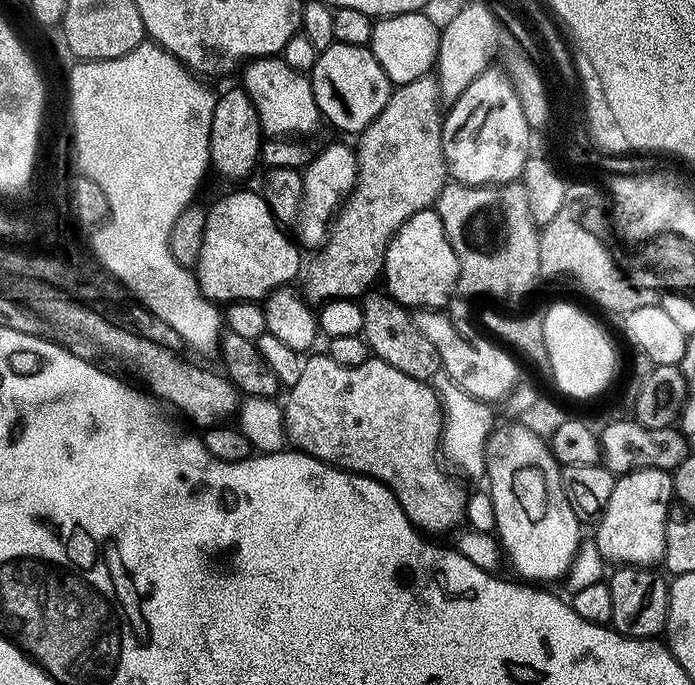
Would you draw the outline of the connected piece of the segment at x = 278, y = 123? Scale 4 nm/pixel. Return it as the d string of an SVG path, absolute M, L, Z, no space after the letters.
M264 56L261 60L250 60L243 65L244 93L254 102L260 124L272 138L304 138L307 132L322 124L318 102L314 102L312 81L305 73L290 70L282 58Z

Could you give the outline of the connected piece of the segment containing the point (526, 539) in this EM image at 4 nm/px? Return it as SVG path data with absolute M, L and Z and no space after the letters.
M504 422L488 438L484 447L484 470L486 473L486 491L491 496L494 508L494 535L499 547L508 555L508 564L517 572L515 575L524 582L544 582L556 580L567 573L577 548L582 542L580 536L581 517L570 510L566 494L562 494L560 481L561 465L556 463L549 450L545 437L523 428L520 422Z

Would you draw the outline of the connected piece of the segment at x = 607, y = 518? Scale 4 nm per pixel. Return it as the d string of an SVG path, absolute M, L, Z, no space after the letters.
M634 469L630 473L621 475L616 481L614 490L610 494L610 502L606 502L603 512L598 517L600 525L596 528L594 539L598 546L598 554L602 554L605 562L612 566L641 565L655 566L664 558L664 542L668 521L670 519L670 507L668 508L668 496L670 500L670 476L662 469Z

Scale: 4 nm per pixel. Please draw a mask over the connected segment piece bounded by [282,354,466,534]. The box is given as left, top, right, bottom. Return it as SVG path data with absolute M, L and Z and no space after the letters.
M327 354L311 356L309 355L304 360L302 375L298 378L298 382L294 382L292 388L287 389L288 401L283 401L282 404L284 435L287 443L297 452L304 452L307 456L313 456L322 462L333 464L336 468L343 468L346 472L355 472L358 476L369 476L378 482L382 482L396 495L396 500L402 506L406 518L421 533L448 532L451 528L456 527L456 529L459 529L465 523L466 491L464 492L463 486L459 484L461 481L455 475L452 475L453 477L447 476L440 469L440 464L442 465L440 431L444 428L444 413L440 406L440 398L436 395L436 390L432 387L431 383L410 378L410 374L402 374L402 370L394 370L394 366L390 366L386 362L375 358L362 362L362 366L342 366L338 362L334 362L334 358L330 358Z

